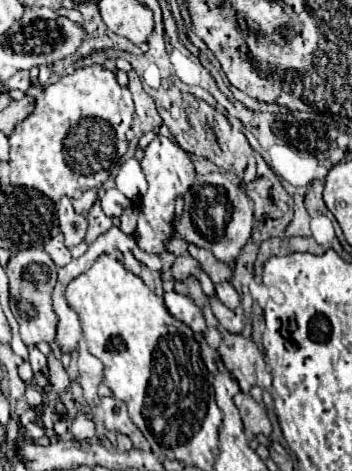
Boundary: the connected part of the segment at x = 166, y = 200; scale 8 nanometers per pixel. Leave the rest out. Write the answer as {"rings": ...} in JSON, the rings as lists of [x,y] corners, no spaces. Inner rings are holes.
{"rings":[[[157,136],[147,148],[145,148],[145,158],[141,160],[143,174],[149,182],[149,190],[141,200],[139,208],[139,222],[137,222],[137,244],[141,250],[147,254],[157,254],[163,262],[163,266],[171,266],[173,254],[165,250],[167,240],[173,236],[173,218],[175,218],[175,206],[173,202],[179,196],[185,196],[185,192],[193,186],[195,182],[195,166],[189,158],[189,154],[177,146],[173,140],[165,136]]]}

